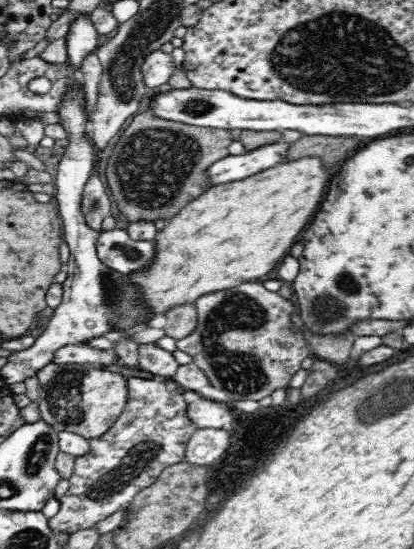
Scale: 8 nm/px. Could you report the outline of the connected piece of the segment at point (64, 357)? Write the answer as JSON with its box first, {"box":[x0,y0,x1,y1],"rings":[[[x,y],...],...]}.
{"box":[50,344,119,368],"rings":[[[69,344],[55,351],[50,363],[67,365],[67,363],[86,363],[87,366],[105,368],[119,363],[119,354],[113,351],[96,349],[88,344]]]}

